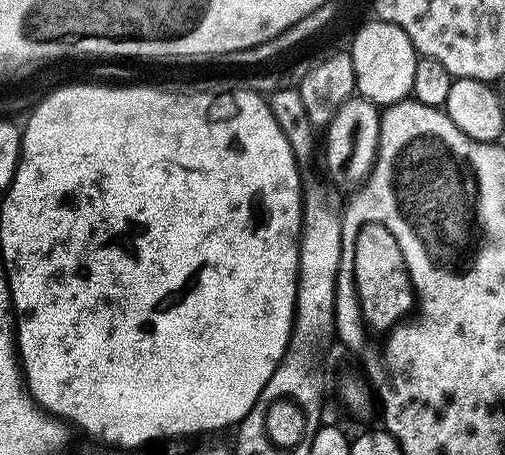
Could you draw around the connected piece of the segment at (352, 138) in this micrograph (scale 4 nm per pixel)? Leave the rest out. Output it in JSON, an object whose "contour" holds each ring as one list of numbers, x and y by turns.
{"contour":[[355,95,346,101,337,111,330,124,325,126,326,133,326,169,335,186,342,191,353,191,365,181,378,154,378,136,380,135,379,106,373,105,361,95]]}

